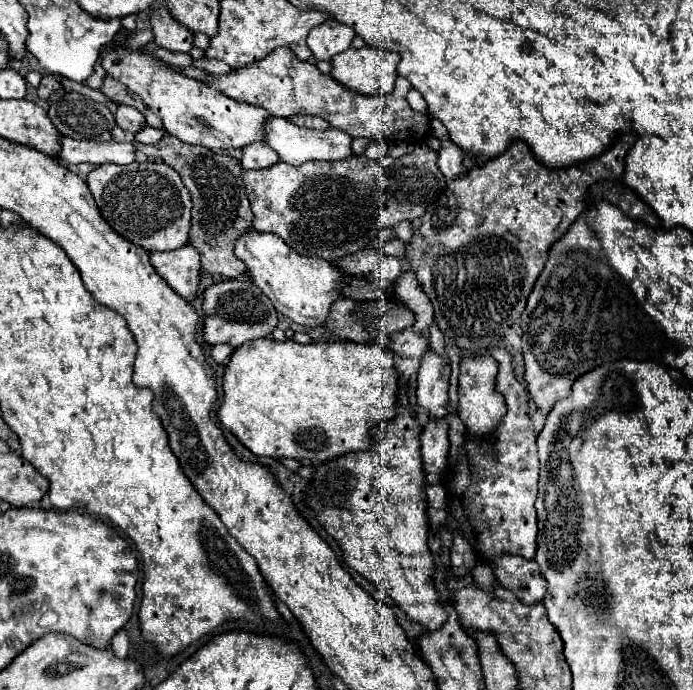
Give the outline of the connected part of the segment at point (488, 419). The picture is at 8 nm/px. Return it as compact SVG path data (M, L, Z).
M479 354L479 356L467 356L459 364L459 418L463 420L467 432L473 436L481 436L483 432L495 430L495 426L501 422L501 416L505 414L505 400L495 390L495 378L497 378L497 362L491 354Z

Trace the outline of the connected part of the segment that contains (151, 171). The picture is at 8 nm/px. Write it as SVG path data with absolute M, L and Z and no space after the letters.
M133 162L127 166L101 164L89 174L87 186L109 226L129 242L149 250L165 252L187 244L191 224L191 198L177 170L155 162Z

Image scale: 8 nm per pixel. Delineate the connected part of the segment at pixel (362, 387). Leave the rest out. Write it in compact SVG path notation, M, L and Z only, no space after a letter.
M259 338L251 344L241 344L229 358L229 364L225 366L223 374L223 402L217 408L219 422L229 428L235 438L251 450L255 456L273 456L273 458L295 458L295 460L311 460L311 462L325 462L335 456L341 456L351 450L367 450L371 446L371 432L385 420L391 420L395 414L395 400L397 400L397 388L399 388L399 374L393 366L393 354L379 348L377 344L355 344L355 342L311 342L311 344L297 344L293 340L271 340L271 338Z

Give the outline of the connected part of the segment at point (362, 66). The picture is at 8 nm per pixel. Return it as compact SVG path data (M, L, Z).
M371 46L349 48L331 58L331 78L335 78L345 88L359 92L359 94L371 94L371 96L389 94L393 90L393 82L397 78L397 64L399 64L399 54L395 54L395 52L377 50Z

